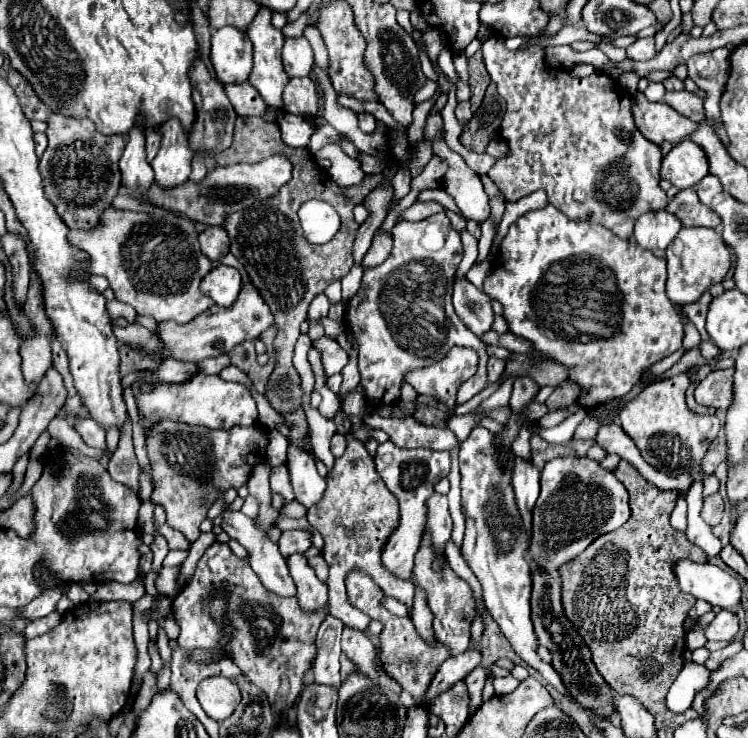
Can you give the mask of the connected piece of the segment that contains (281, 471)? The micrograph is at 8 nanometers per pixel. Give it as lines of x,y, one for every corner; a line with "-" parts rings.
281,464
281,466
275,466
271,469
270,474
270,489
273,494
279,494
287,506
289,502
293,502
293,488
291,488
290,476
287,466

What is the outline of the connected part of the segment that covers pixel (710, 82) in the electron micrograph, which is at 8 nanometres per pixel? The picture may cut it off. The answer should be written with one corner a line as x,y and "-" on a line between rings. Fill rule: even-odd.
717,48
709,52
713,60
689,60
687,62
689,76
707,94
705,98
707,118
715,118
717,122
721,122
719,98
729,78
729,54
731,54
729,48

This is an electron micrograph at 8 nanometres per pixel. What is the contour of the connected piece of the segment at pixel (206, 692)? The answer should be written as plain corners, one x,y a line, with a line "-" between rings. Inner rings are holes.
215,676
215,678
205,678
199,684
197,700
201,708
207,712
207,716
211,716
217,722
223,722
233,714
233,710
241,702
241,694
233,680

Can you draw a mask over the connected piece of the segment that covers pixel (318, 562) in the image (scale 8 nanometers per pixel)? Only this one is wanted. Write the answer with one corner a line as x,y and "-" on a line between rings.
317,555
315,558
309,558
309,566
315,570
315,574
317,574
317,578
319,580
327,580
328,578
328,564
323,560
322,555

